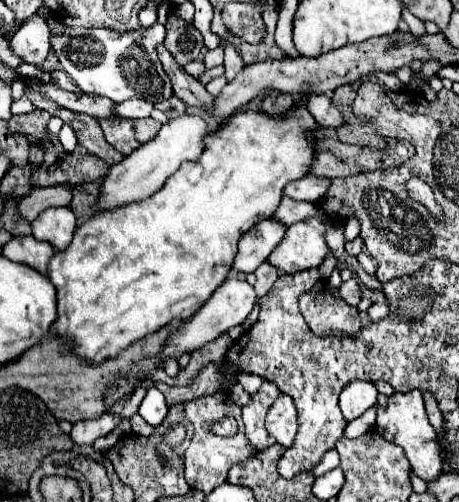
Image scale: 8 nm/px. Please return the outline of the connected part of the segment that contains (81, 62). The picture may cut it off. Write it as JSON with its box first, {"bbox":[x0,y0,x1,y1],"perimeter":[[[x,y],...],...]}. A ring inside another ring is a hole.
{"bbox":[48,16,172,104],"perimeter":[[[48,16],[48,30],[50,44],[58,62],[86,94],[106,96],[116,104],[134,96],[156,104],[172,96],[172,84],[164,74],[156,54],[156,44],[160,38],[164,38],[162,24],[154,24],[148,30],[124,34],[110,28],[90,28],[84,32],[84,28],[70,28],[62,22],[54,22],[54,16]]]}

